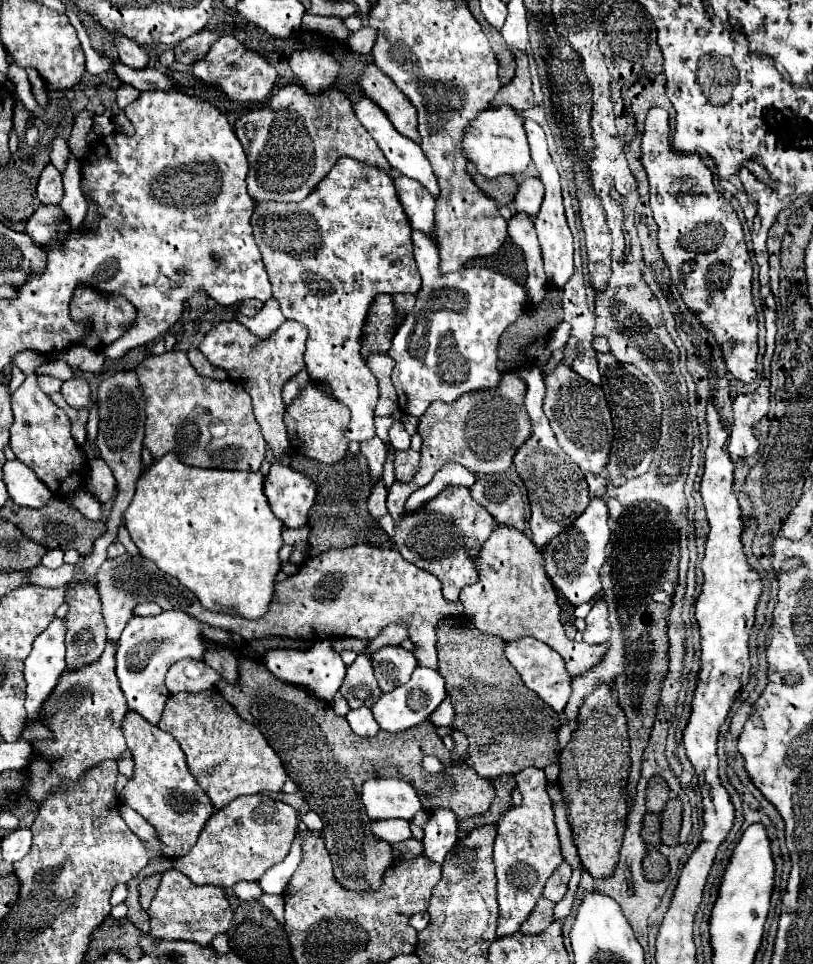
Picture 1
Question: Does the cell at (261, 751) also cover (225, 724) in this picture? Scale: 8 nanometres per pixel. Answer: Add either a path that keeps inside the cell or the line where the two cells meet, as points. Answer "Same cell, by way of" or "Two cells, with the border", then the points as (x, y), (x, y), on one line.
Same cell, by way of (244, 742)

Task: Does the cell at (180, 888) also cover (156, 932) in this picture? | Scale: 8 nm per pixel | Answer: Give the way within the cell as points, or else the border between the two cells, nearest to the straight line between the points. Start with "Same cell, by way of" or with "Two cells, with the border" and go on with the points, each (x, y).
Same cell, by way of (165, 932)

